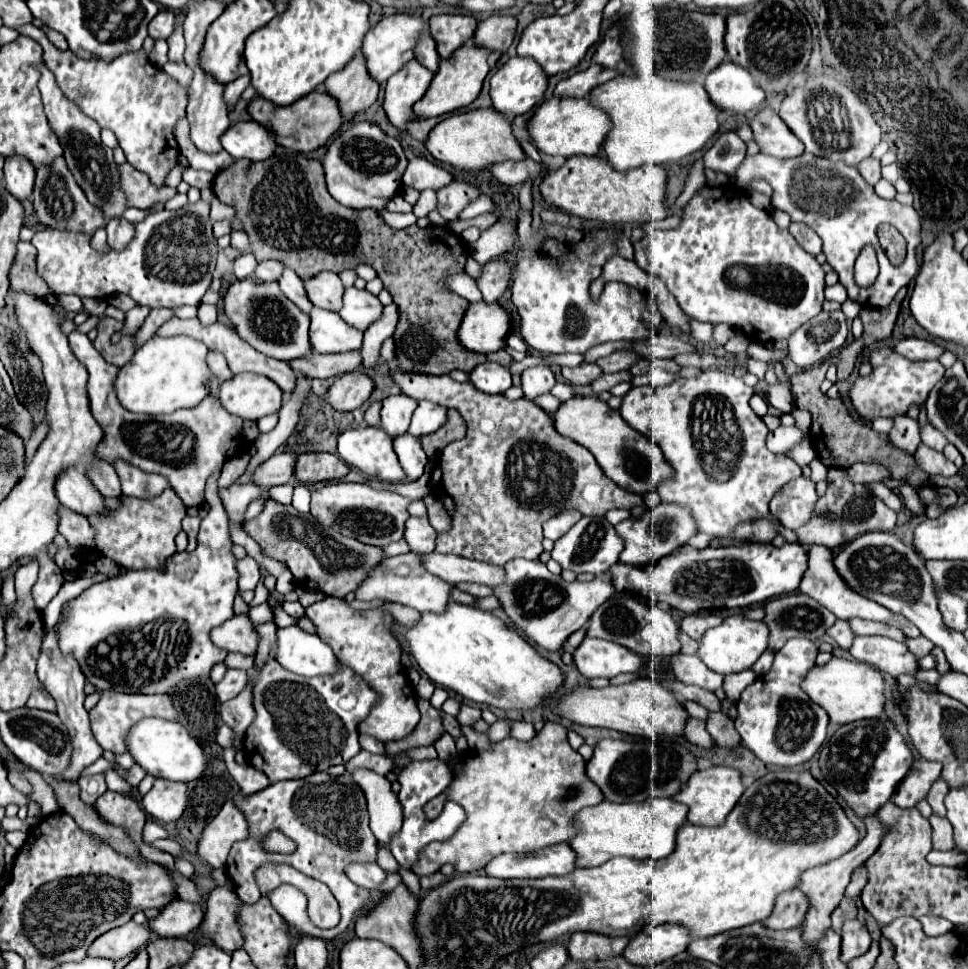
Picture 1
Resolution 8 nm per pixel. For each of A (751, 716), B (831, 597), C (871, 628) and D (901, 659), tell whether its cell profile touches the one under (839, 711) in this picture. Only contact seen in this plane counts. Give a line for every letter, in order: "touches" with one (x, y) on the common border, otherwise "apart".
A: touches (810, 698)
B: apart
C: apart
D: touches (868, 664)

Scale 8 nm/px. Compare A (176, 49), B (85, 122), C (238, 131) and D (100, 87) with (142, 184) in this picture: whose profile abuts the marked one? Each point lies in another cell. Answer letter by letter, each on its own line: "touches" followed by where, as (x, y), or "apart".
A: apart
B: touches (121, 186)
C: apart
D: touches (146, 173)

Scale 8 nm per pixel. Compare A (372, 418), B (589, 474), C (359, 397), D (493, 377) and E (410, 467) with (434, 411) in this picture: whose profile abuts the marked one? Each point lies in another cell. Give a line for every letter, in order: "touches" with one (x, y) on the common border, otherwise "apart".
A: apart
B: touches (435, 402)
C: apart
D: apart
E: touches (412, 434)

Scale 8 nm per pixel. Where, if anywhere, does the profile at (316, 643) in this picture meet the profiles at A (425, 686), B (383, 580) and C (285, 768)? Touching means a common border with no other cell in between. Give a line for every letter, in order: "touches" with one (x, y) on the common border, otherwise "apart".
A: apart
B: apart
C: touches (303, 675)

